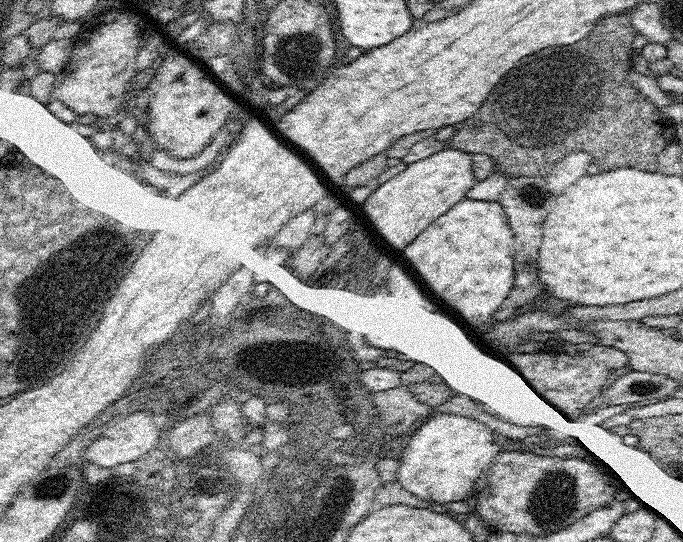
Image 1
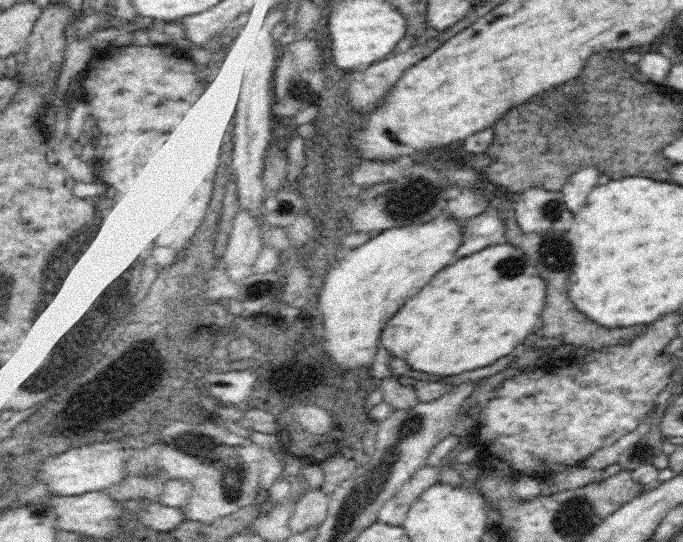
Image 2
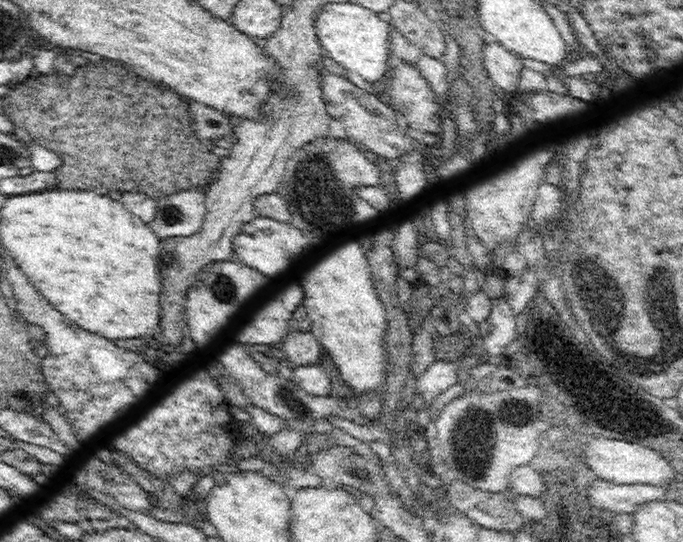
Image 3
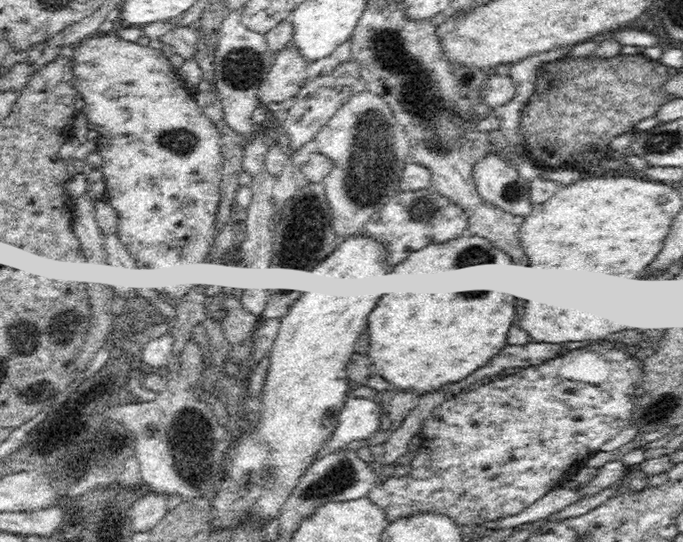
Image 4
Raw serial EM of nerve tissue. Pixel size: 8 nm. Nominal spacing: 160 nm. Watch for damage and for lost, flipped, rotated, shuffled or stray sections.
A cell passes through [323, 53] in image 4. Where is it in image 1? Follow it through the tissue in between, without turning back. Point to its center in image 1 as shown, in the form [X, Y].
[366, 11]

